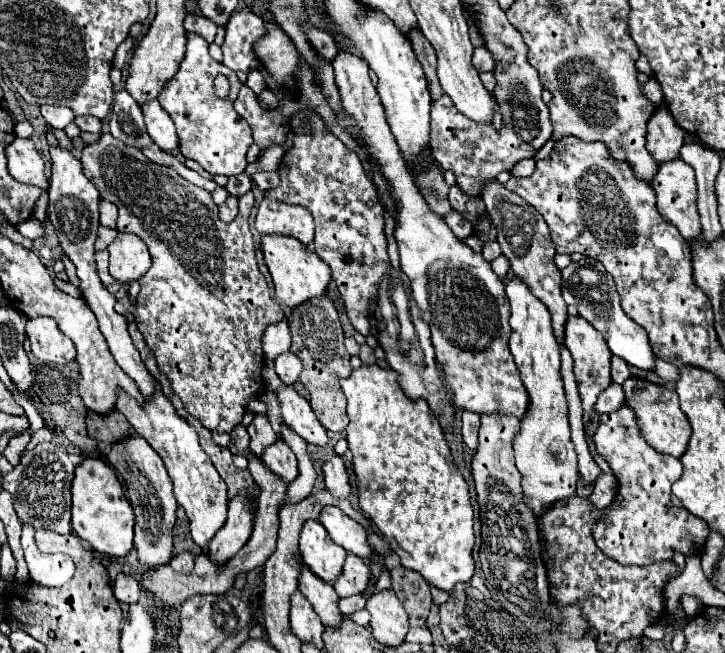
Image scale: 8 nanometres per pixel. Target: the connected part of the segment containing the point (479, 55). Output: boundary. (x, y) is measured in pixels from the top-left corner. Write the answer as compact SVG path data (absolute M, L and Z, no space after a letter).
M476 47L472 63L478 71L494 71L496 69L496 61L494 61L492 53L486 47Z

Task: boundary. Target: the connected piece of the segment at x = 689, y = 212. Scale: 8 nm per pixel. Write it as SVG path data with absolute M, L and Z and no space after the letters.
M682 159L662 163L656 177L654 177L654 181L652 181L652 187L658 195L656 207L662 215L662 219L672 223L688 243L694 243L702 233L700 217L698 217L698 211L696 211L696 177L694 177L694 169L688 167Z

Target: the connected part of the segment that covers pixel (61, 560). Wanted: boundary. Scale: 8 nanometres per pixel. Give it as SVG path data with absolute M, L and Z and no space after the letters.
M22 523L22 549L24 557L30 569L30 579L38 585L52 587L52 585L64 585L74 575L74 563L68 555L56 555L48 557L38 551L34 541L34 529L28 523Z

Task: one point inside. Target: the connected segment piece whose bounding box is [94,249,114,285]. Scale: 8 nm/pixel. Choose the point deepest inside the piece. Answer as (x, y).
(101, 256)

